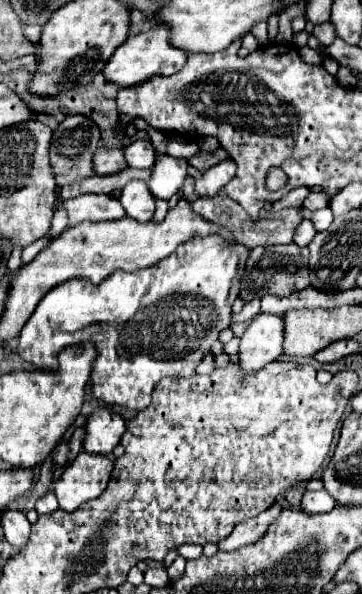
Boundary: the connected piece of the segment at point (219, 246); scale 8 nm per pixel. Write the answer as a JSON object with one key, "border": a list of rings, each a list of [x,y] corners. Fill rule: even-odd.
{"border":[[[215,234],[205,239],[191,239],[177,247],[173,255],[161,259],[161,263],[127,273],[125,283],[123,271],[111,273],[101,285],[93,285],[87,279],[69,279],[53,287],[25,323],[19,335],[19,355],[37,369],[57,369],[57,353],[65,345],[85,343],[85,339],[95,337],[99,355],[91,371],[93,397],[133,411],[143,411],[151,403],[153,387],[163,377],[193,377],[203,355],[209,353],[211,345],[219,339],[219,333],[231,325],[231,303],[239,297],[241,275],[249,253],[249,247],[225,241]]]}

